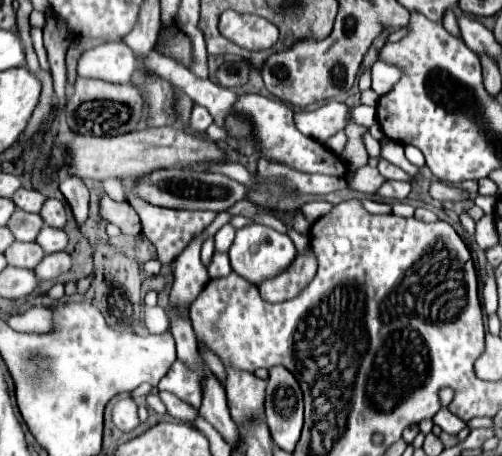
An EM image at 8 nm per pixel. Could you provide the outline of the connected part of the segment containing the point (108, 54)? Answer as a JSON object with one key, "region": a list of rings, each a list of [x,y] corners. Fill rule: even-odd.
{"region":[[[122,41],[92,47],[78,61],[80,77],[94,77],[110,83],[130,83],[136,69],[134,51]]]}

